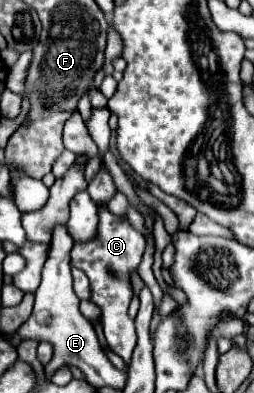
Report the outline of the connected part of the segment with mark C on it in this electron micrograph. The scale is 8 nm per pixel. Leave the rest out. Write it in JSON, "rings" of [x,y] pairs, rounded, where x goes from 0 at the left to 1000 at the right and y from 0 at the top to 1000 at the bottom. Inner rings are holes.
{"rings":[[[386,527],[394,573],[386,598],[346,618],[299,618],[283,634],[283,674],[323,684],[354,715],[354,766],[402,786],[402,832],[425,883],[465,898],[508,936],[512,903],[539,873],[528,812],[504,802],[504,776],[520,761],[512,695],[559,664],[567,644],[567,603],[543,593],[504,562],[472,562],[417,527]],[[449,690],[457,700],[441,700]]]}

